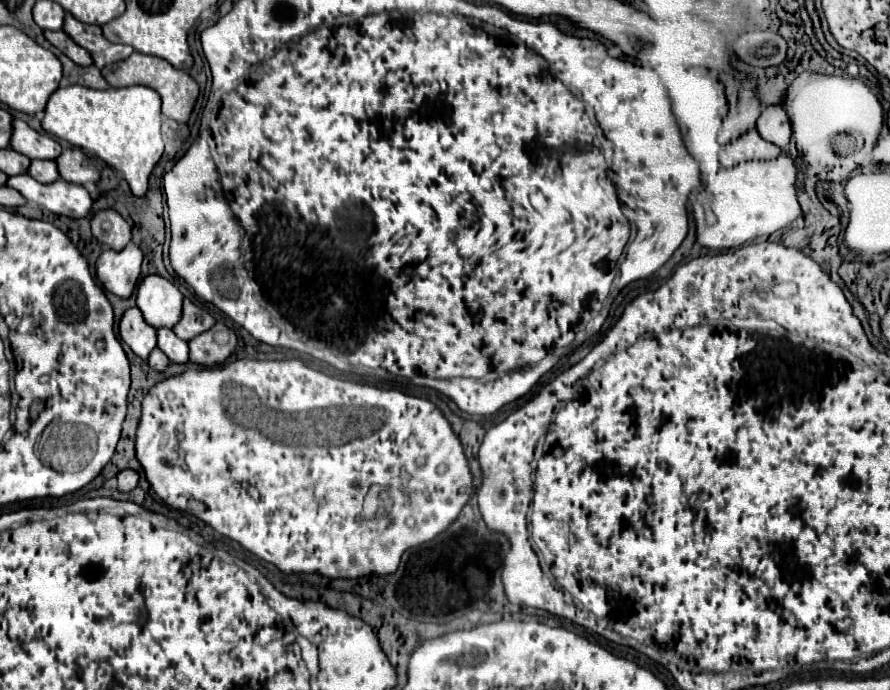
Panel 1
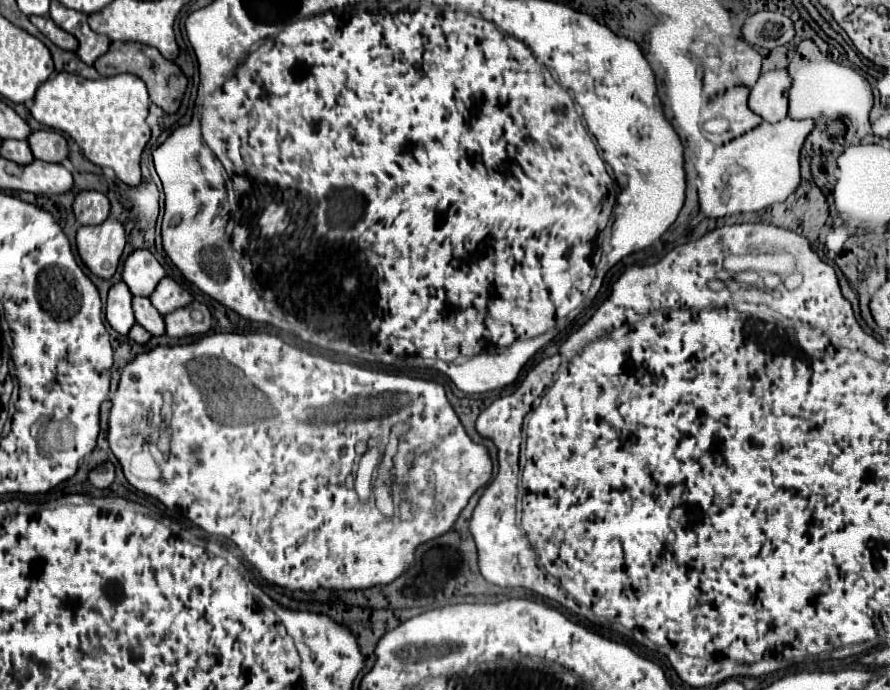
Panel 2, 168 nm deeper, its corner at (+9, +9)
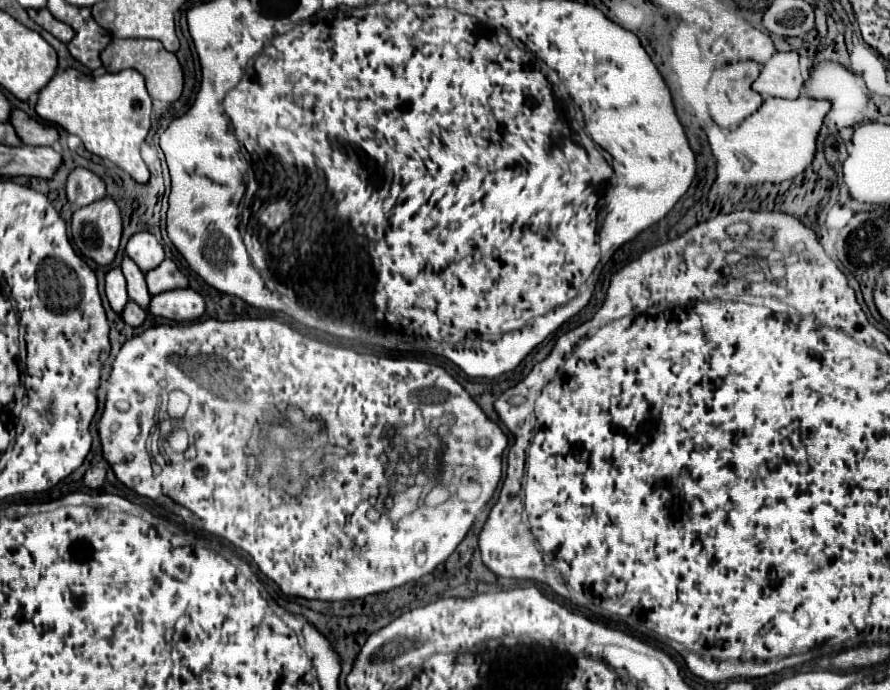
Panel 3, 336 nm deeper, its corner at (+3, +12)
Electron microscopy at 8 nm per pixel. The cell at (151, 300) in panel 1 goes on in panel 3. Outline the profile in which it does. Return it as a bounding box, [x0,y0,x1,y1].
[125,231,165,273]

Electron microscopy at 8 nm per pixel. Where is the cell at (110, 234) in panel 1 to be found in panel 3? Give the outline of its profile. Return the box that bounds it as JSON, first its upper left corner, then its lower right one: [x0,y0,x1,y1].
[67,169,105,207]

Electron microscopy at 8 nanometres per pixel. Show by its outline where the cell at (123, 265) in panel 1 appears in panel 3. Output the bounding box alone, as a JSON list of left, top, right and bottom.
[71,197,123,267]

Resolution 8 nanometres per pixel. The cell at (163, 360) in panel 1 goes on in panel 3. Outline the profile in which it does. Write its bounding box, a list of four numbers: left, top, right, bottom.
[121,301,147,327]

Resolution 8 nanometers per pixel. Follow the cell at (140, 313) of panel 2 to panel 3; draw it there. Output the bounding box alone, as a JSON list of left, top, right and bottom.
[121,255,151,311]

